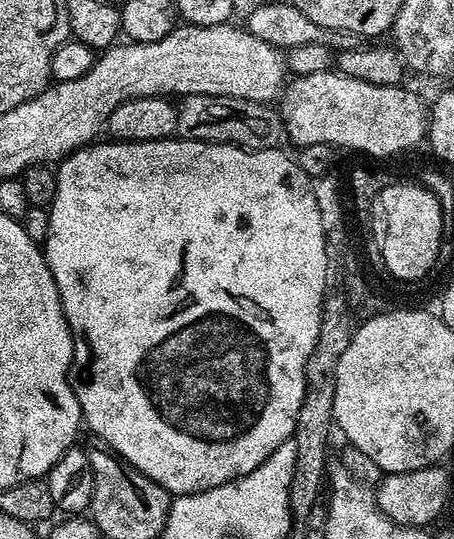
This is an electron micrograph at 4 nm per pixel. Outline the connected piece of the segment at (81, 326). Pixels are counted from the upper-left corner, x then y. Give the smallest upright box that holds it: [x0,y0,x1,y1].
[44,139,328,495]

